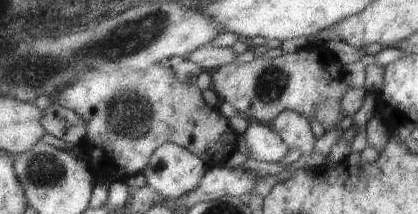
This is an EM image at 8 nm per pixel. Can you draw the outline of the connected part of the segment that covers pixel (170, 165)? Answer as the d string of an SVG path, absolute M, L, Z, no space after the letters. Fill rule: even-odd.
M169 142L161 146L144 173L148 185L166 196L183 198L197 190L207 175L207 162L182 145Z

